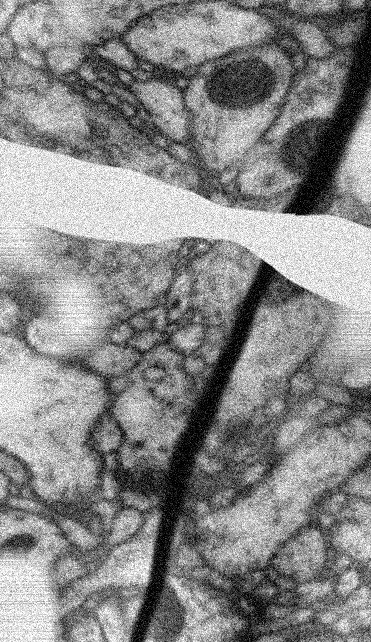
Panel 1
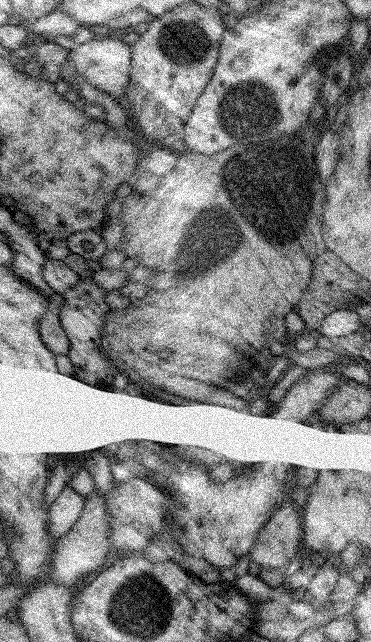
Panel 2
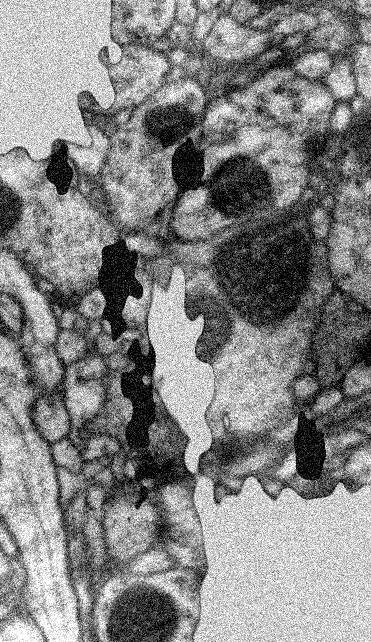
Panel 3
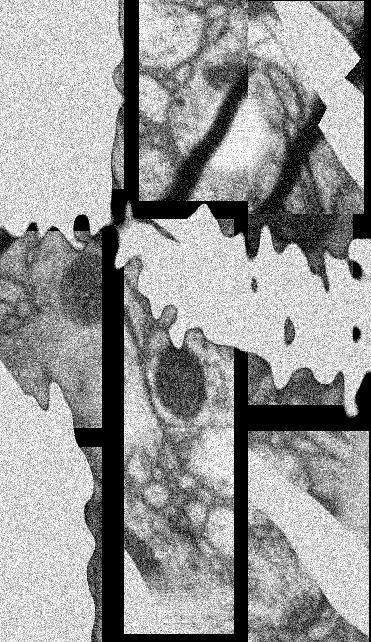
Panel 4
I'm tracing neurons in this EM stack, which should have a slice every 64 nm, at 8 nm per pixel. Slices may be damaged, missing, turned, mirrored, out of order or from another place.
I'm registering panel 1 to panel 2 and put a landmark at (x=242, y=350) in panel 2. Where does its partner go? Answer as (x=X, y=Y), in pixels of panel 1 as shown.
(x=234, y=420)

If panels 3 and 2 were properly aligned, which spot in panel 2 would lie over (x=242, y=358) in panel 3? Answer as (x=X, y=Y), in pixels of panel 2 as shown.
(x=253, y=271)

